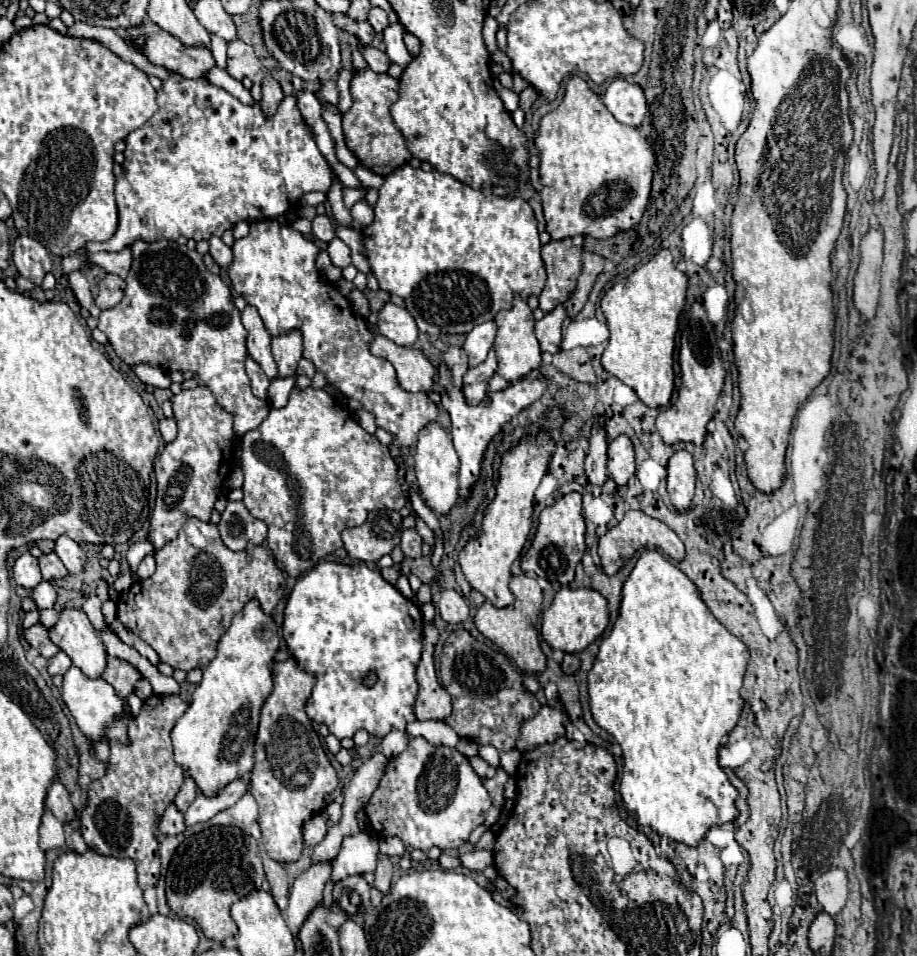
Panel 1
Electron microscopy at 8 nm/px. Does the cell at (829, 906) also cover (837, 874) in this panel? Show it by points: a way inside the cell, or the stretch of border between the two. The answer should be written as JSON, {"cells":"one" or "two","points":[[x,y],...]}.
{"cells":"one","points":[[836,890]]}

